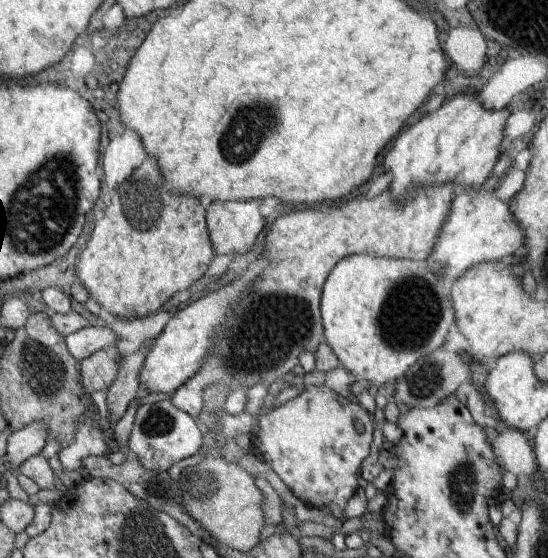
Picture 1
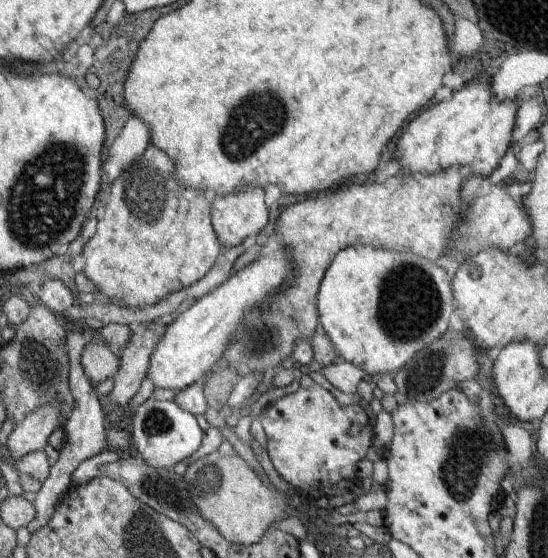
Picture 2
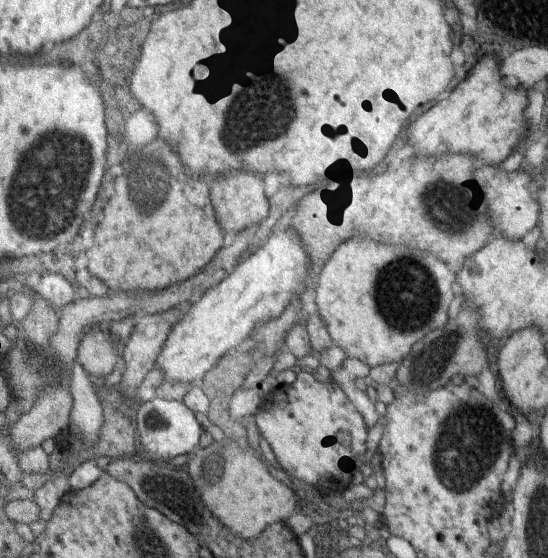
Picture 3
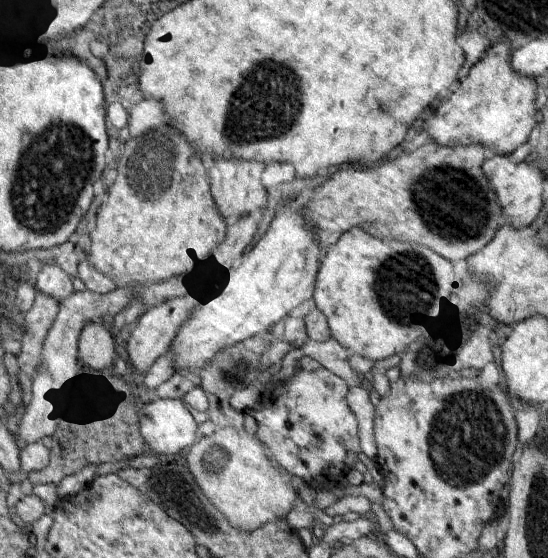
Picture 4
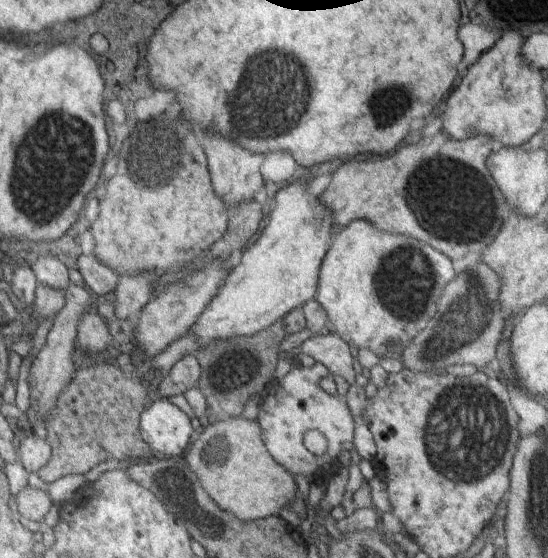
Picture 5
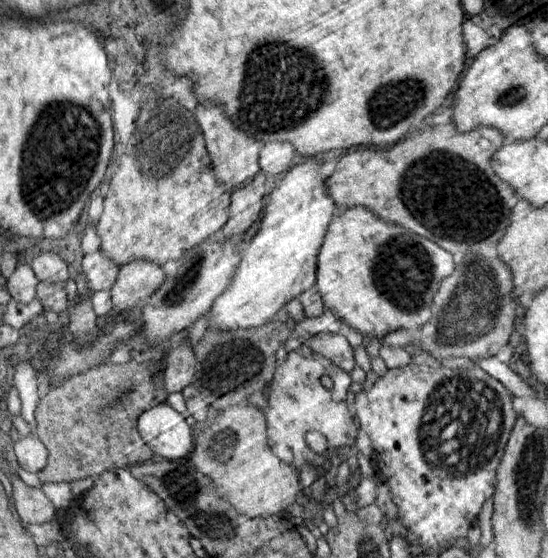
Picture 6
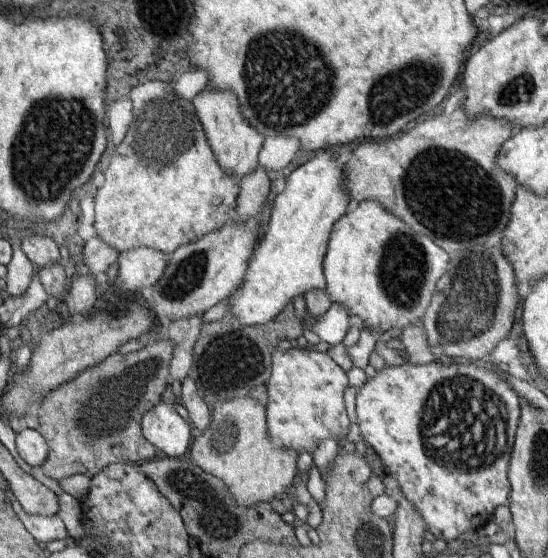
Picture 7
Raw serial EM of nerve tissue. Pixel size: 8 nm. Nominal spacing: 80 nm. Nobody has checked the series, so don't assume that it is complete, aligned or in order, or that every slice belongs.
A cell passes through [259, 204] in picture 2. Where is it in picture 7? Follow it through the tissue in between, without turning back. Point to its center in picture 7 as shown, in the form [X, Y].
[237, 145]

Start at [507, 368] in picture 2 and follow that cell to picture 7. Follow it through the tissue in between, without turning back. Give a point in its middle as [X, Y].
[547, 315]

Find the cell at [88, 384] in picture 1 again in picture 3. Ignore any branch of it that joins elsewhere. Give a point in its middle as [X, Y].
[96, 354]

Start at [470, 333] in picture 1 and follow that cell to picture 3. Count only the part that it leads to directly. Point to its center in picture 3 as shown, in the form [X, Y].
[504, 283]

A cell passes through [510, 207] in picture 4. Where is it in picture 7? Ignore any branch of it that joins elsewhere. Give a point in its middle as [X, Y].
[540, 163]

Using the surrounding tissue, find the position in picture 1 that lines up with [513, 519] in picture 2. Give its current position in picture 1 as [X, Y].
[513, 519]

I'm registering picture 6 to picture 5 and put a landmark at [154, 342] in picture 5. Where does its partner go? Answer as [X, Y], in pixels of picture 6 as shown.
[152, 344]

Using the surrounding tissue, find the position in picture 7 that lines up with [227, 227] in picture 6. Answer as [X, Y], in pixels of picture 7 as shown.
[229, 229]

